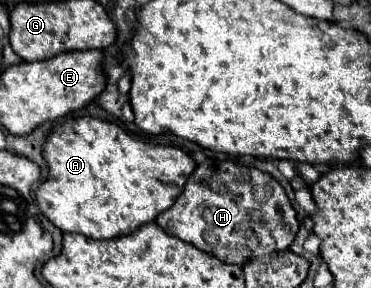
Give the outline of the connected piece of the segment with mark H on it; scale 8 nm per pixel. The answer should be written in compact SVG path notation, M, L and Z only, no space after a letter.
M213 158L193 170L181 196L155 222L167 234L237 266L243 266L253 256L261 258L287 250L299 230L297 214L275 178L257 168Z

